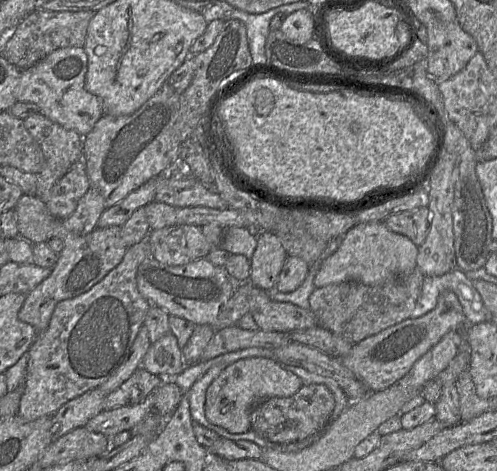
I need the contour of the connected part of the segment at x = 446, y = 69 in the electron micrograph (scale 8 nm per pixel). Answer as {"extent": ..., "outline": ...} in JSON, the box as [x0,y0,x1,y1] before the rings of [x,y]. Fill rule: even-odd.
{"extent":[426,22,478,83],"outline":[[[457,22],[428,23],[426,69],[438,83],[460,72],[478,52],[475,39]]]}

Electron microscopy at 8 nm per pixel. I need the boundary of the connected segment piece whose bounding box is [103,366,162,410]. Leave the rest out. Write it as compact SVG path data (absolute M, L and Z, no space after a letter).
M141 366L120 387L105 396L103 408L112 410L139 404L161 382L161 377L151 374Z

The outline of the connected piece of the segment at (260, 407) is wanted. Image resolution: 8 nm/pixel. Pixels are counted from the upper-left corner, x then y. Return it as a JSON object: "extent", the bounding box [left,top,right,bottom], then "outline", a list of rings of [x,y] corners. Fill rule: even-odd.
{"extent":[251,384,335,444],"outline":[[[322,384],[302,385],[292,396],[262,400],[251,411],[251,429],[263,439],[277,444],[289,444],[319,433],[327,424],[335,406],[330,390]]]}

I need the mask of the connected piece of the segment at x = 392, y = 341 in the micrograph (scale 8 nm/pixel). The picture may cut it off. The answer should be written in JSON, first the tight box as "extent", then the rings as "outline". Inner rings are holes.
{"extent":[341,290,466,393],"outline":[[[445,290],[439,295],[433,310],[419,318],[408,318],[354,344],[341,361],[370,393],[382,391],[406,375],[414,363],[447,333],[461,331],[466,326],[466,317],[458,297],[452,291]]]}

